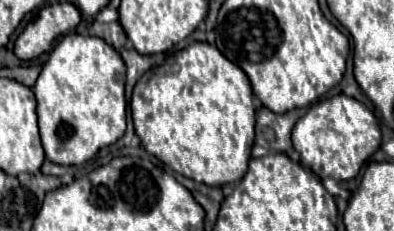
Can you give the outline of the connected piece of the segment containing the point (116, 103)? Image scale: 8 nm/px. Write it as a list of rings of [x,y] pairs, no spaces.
[[[67,34],[41,68],[33,88],[45,156],[53,164],[75,166],[125,134],[125,66],[119,54],[101,38]]]

